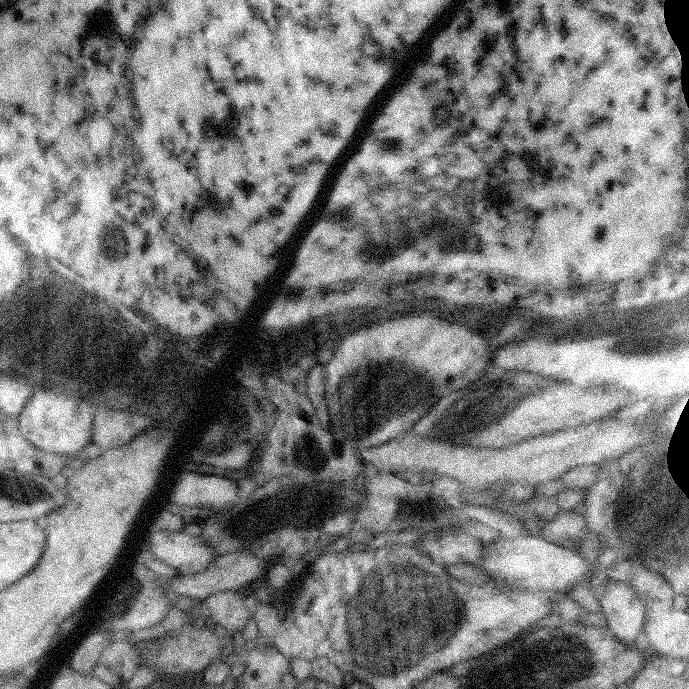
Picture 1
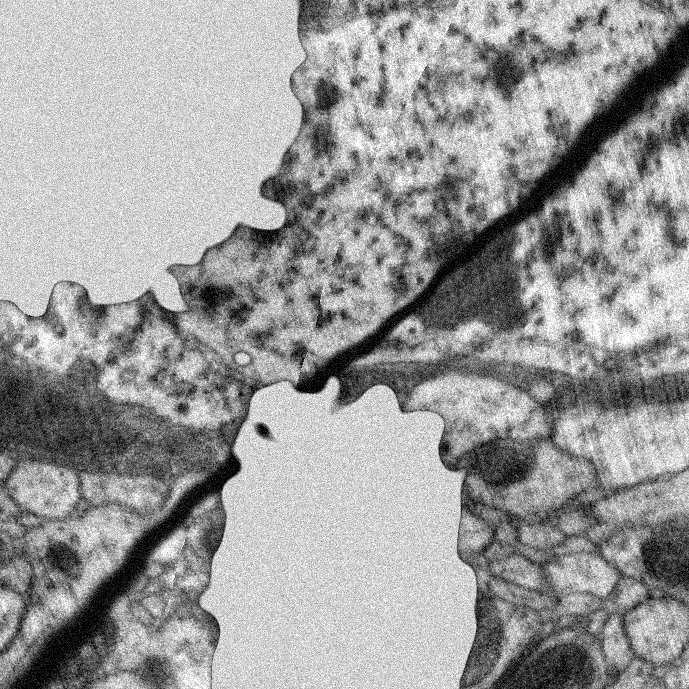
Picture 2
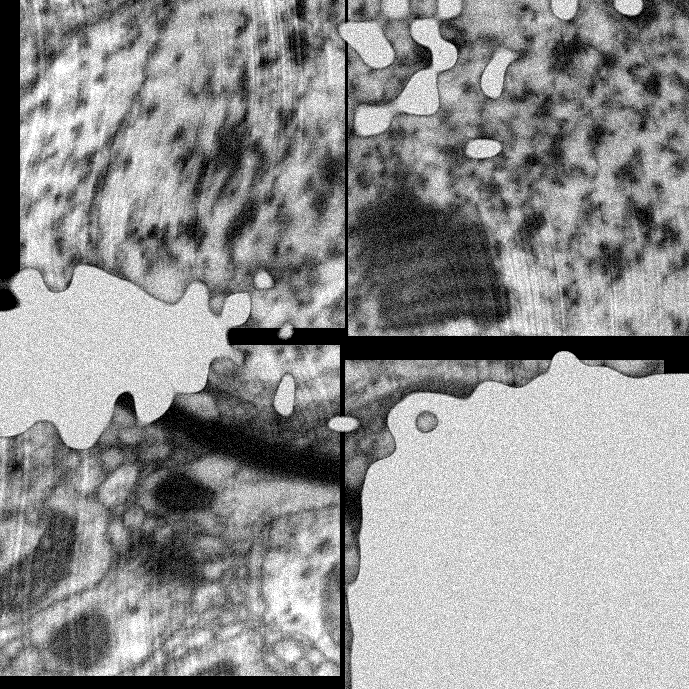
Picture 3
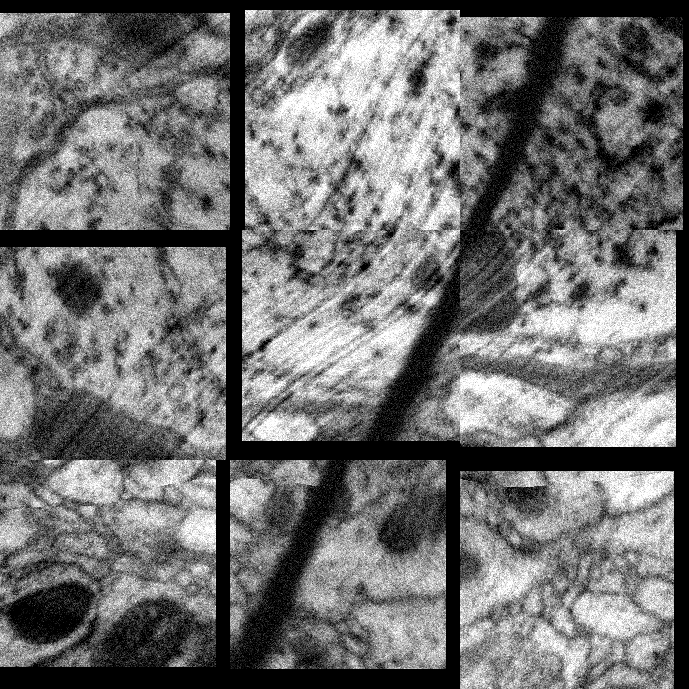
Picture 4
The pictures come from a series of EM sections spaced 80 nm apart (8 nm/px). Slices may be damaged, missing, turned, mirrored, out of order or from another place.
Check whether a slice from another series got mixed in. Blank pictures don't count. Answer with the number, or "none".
none

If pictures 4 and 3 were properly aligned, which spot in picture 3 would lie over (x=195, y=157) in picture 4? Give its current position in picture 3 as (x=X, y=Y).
(x=177, y=11)

